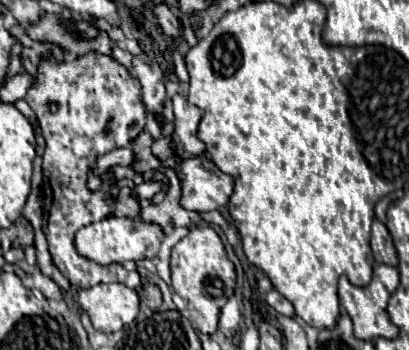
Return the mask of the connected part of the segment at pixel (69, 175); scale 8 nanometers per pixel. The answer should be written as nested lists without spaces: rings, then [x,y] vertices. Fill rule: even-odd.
[[[90,51],[68,63],[42,57],[38,63],[36,83],[28,89],[24,99],[36,113],[46,139],[46,151],[42,157],[42,231],[50,247],[52,263],[74,287],[80,289],[118,281],[138,291],[142,281],[136,269],[124,269],[118,263],[98,265],[78,255],[74,235],[88,223],[100,221],[114,213],[116,199],[108,193],[112,185],[112,171],[100,175],[102,185],[98,191],[90,191],[86,181],[98,155],[130,145],[130,141],[134,141],[144,129],[146,107],[140,99],[140,89],[124,65],[108,55]],[[132,121],[136,121],[136,127],[130,127]]]

